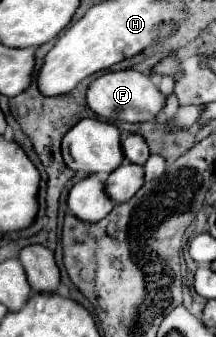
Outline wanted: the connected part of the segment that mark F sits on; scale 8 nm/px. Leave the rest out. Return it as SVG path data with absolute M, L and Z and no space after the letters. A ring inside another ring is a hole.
M135 69L127 71L113 71L113 73L103 73L97 77L89 89L87 89L87 105L101 117L107 119L123 119L129 123L143 123L143 121L153 121L167 105L167 97L159 91L157 83L145 73L139 73Z

